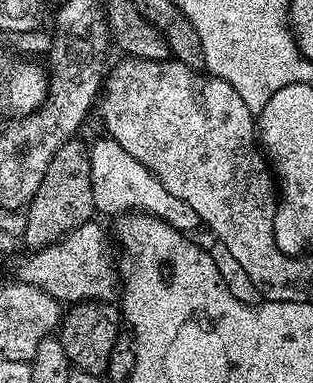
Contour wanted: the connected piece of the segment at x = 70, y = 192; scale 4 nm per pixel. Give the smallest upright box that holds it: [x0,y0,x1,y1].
[24,138,94,250]

